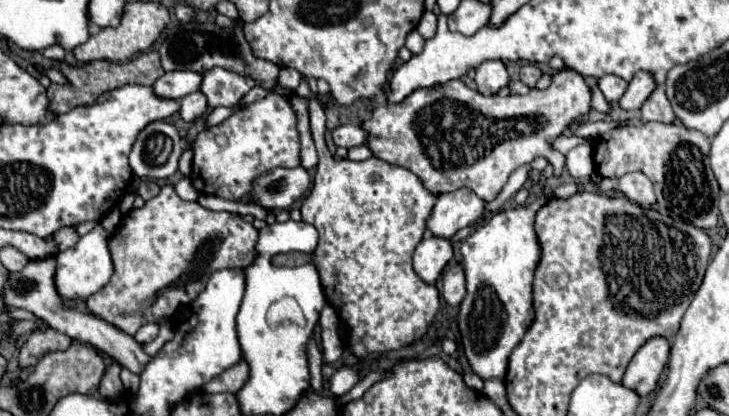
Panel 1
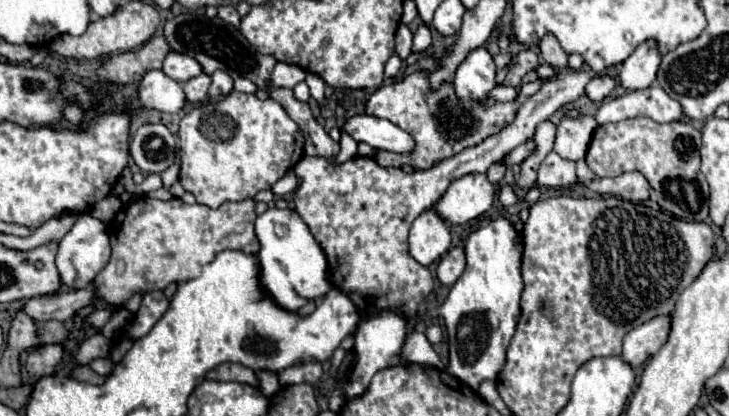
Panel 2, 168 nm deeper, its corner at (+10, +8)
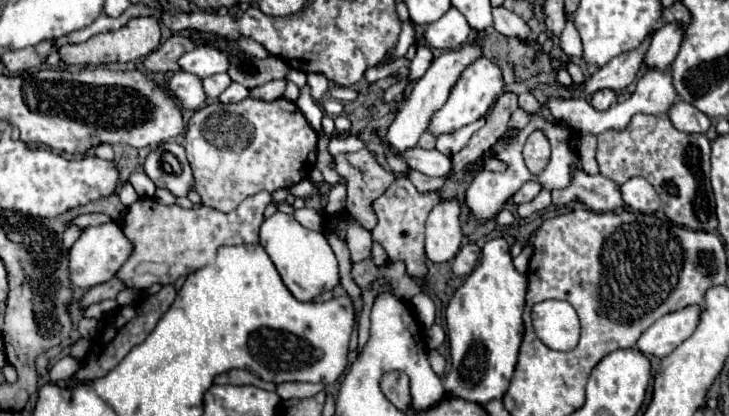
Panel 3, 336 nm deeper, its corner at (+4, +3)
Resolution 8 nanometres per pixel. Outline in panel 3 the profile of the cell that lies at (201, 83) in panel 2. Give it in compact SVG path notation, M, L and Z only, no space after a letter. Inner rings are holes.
M218 73L218 75L212 75L212 77L206 77L204 81L204 91L210 99L218 99L218 95L232 83L232 79L226 75L226 73Z

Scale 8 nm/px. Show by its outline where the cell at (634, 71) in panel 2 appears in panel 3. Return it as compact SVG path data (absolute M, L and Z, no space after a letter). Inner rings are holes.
M674 21L674 23L660 27L654 33L652 43L644 55L646 67L656 67L660 71L666 71L670 67L670 63L676 59L682 39L684 39L684 29L680 23Z

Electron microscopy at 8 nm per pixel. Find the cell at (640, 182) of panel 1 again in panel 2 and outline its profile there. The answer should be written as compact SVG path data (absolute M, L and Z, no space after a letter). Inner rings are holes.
M580 160L576 164L576 168L578 168L578 172L576 172L578 182L596 194L618 196L618 198L634 202L634 204L644 202L648 198L650 184L640 172L624 172L622 176L614 176L614 178L600 178L586 166L584 160Z

